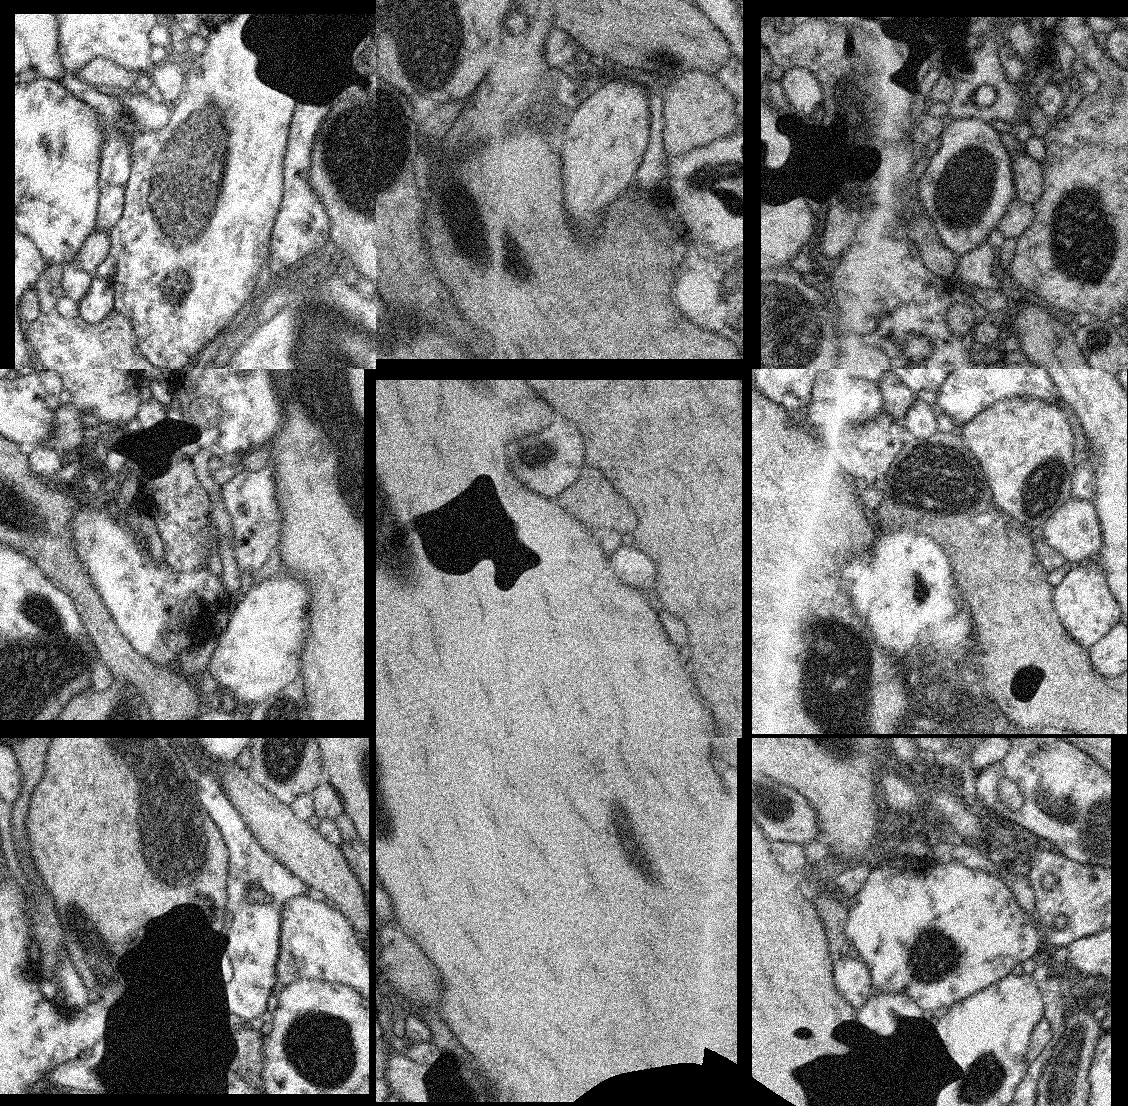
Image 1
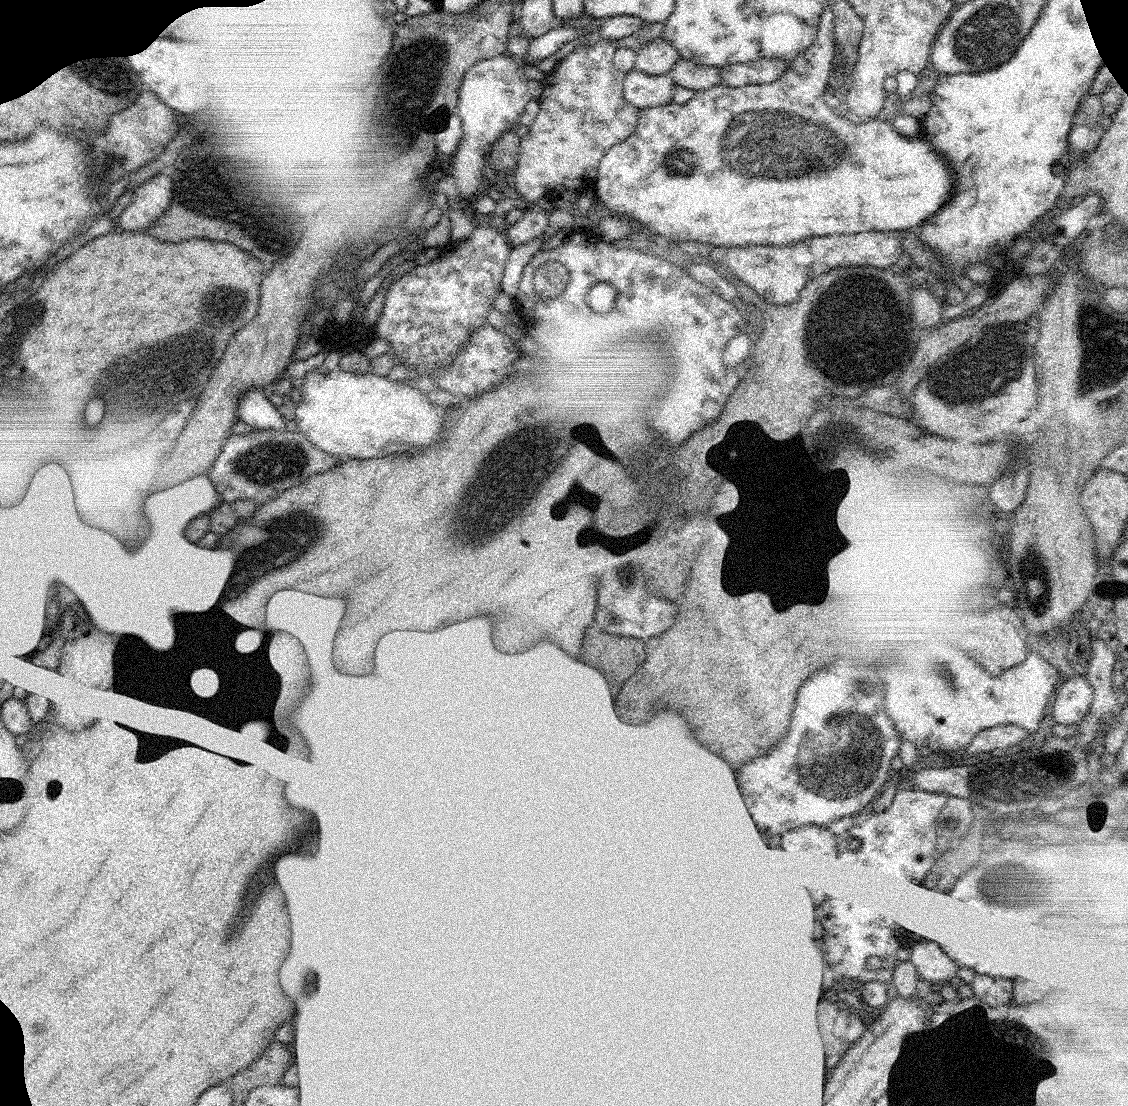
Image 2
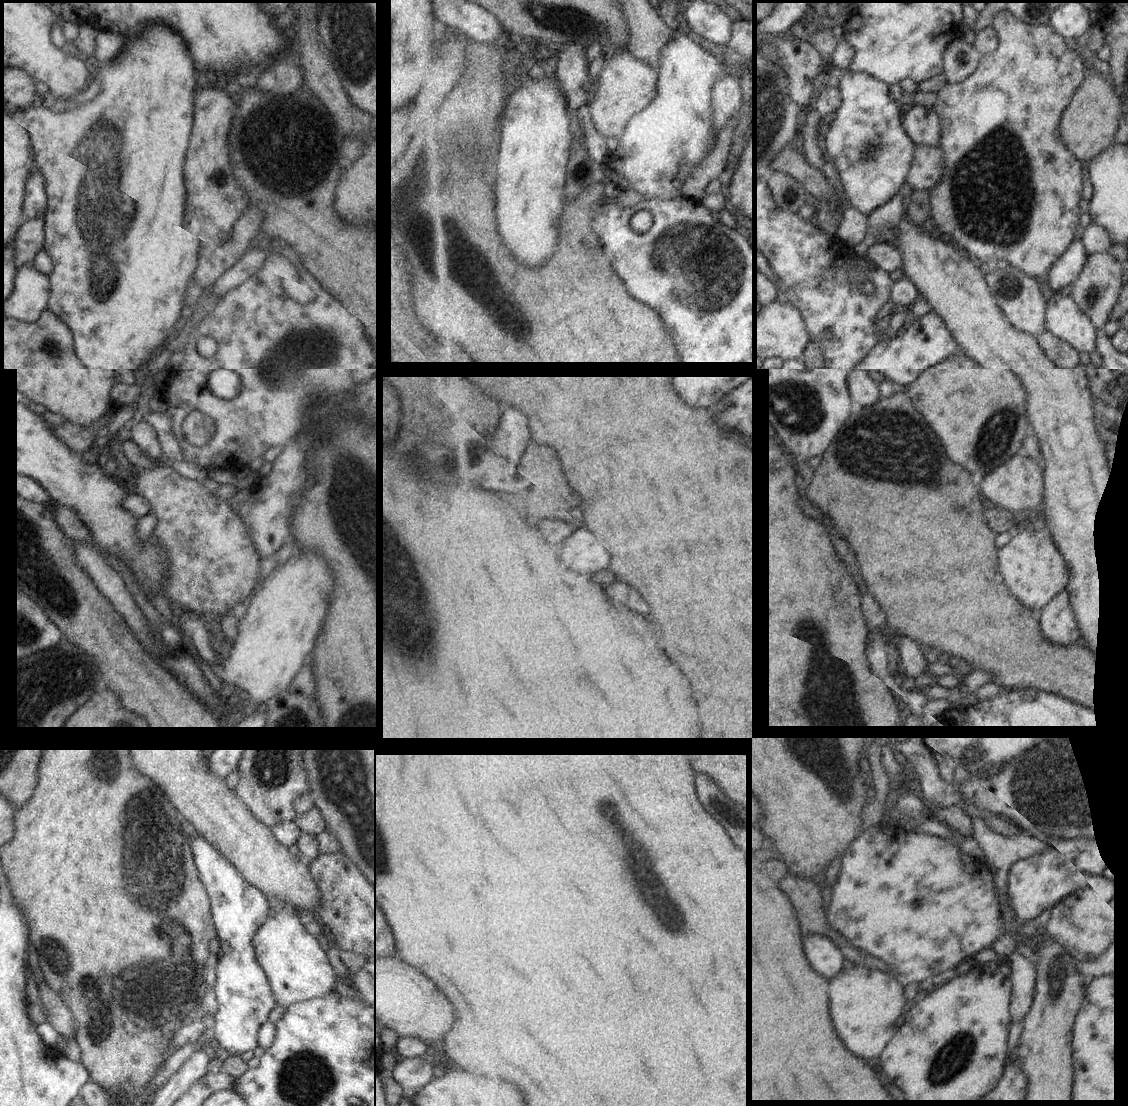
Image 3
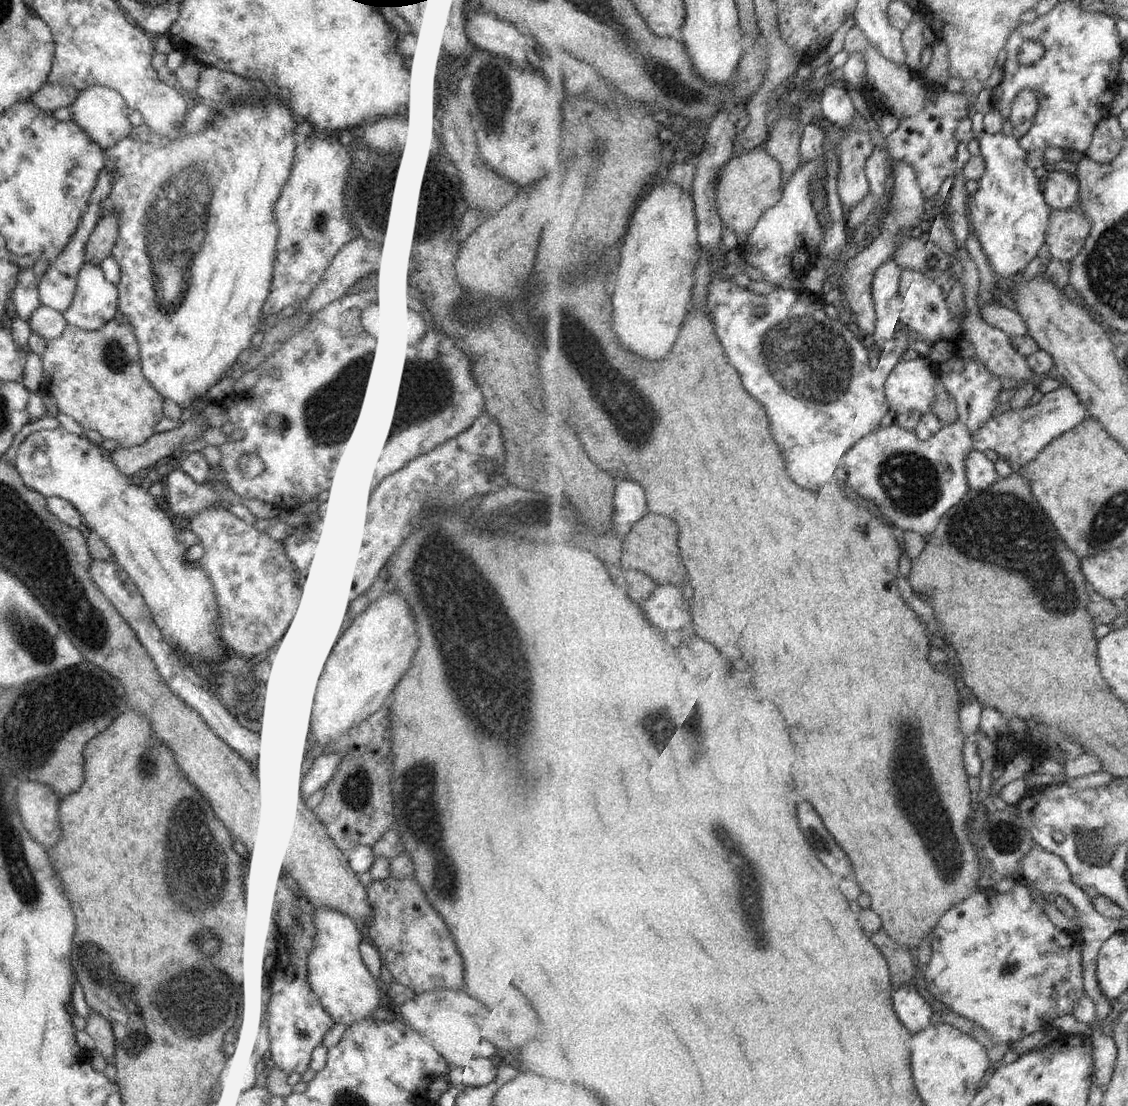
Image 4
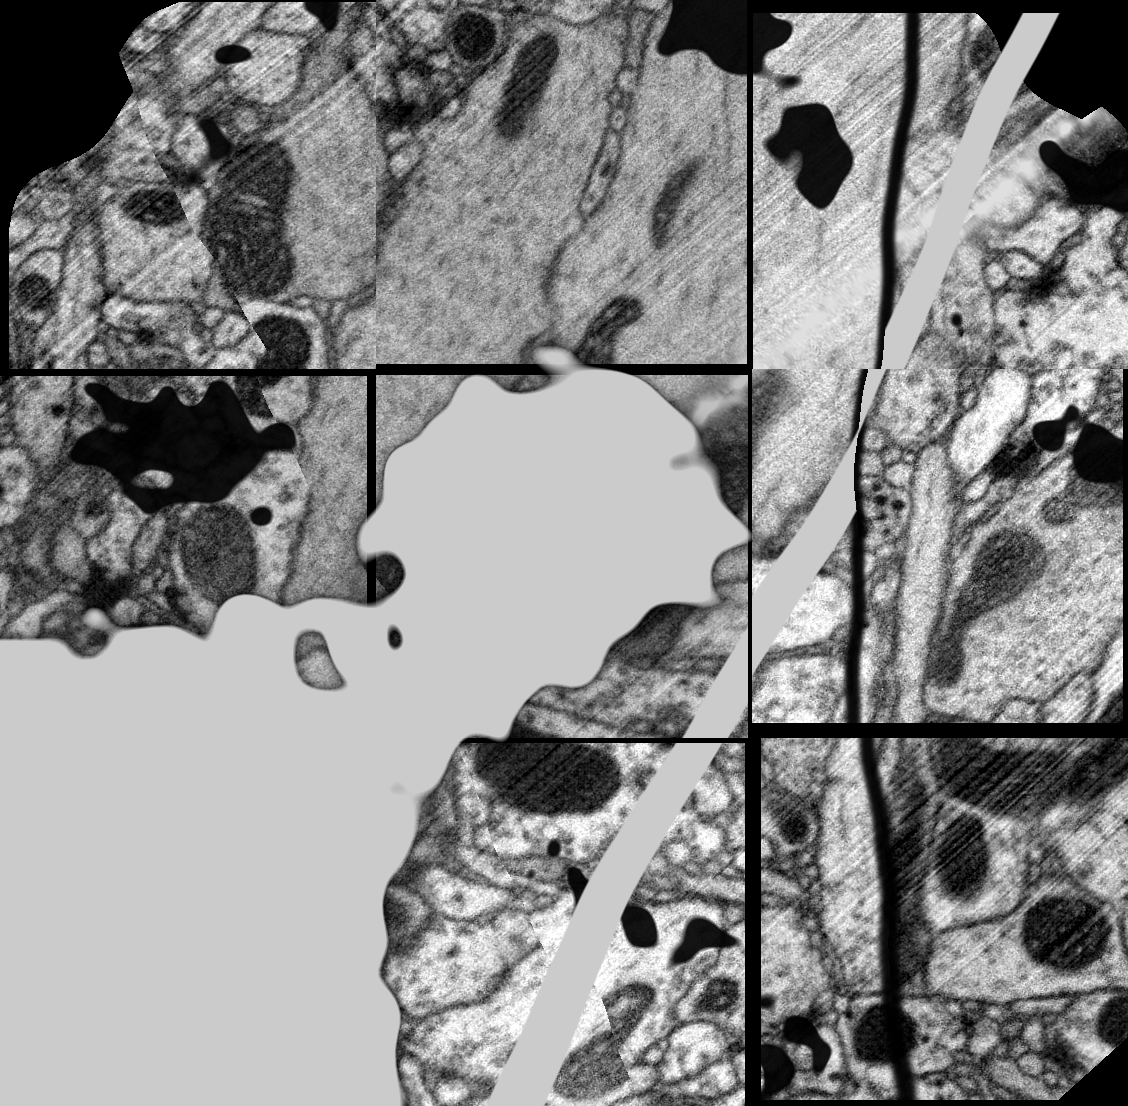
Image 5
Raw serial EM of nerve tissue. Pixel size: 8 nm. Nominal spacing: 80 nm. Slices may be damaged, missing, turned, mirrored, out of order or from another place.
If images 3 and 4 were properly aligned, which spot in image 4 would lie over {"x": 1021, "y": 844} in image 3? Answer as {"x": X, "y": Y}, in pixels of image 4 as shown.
{"x": 1115, "y": 919}

